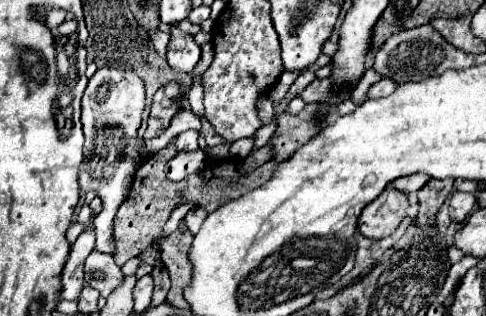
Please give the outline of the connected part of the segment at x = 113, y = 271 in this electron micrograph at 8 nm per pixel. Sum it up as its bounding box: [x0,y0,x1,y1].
[85,252,123,296]

